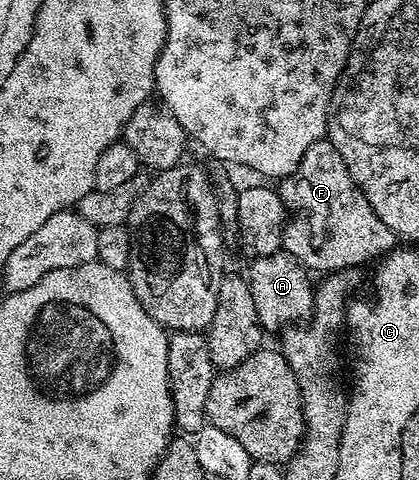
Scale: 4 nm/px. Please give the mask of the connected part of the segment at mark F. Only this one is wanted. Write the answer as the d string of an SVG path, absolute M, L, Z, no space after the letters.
M328 139L317 141L307 149L296 174L280 182L279 192L285 201L286 210L292 214L291 220L285 226L284 252L291 254L300 265L304 265L314 274L337 275L345 271L341 269L348 265L363 264L372 253L388 255L398 248L398 234L393 233L391 227L387 227L387 223L379 219L379 215L375 215L371 203L367 203L363 191L355 183L347 163L343 163L343 155L339 155L339 151Z

